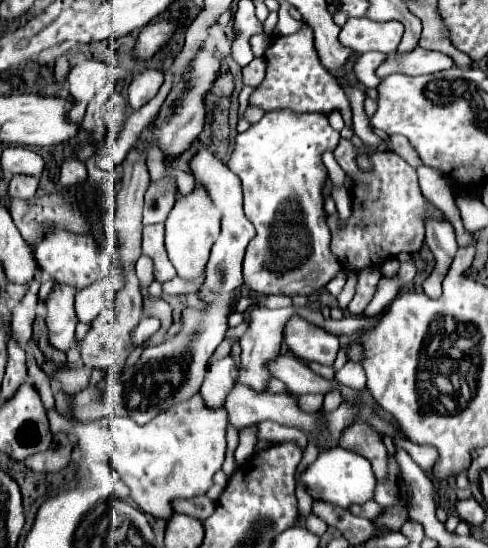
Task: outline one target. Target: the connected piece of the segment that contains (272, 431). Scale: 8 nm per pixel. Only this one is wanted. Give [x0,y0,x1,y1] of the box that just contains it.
[259,422,307,450]

